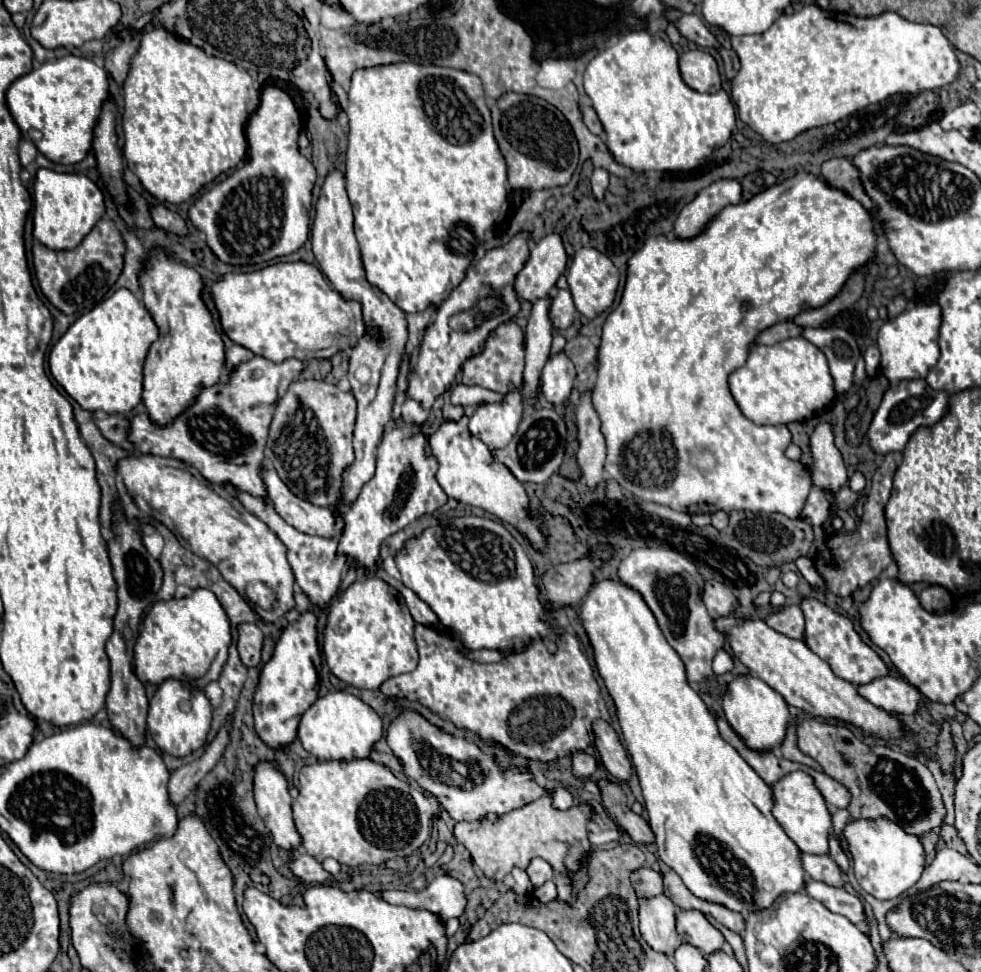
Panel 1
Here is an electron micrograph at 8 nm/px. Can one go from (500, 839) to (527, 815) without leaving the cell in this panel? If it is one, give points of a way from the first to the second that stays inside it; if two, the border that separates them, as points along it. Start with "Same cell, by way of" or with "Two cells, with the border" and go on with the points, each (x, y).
Same cell, by way of (510, 822)

